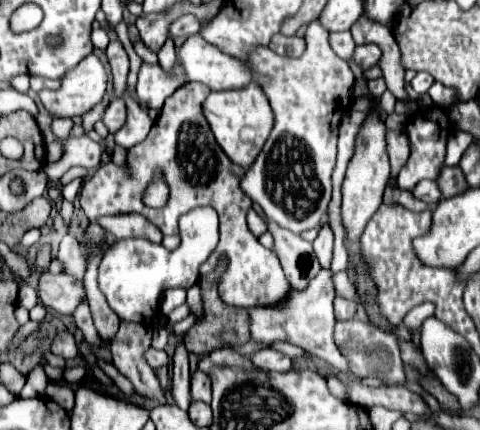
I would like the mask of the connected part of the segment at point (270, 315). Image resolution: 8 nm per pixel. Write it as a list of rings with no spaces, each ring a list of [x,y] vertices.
[[[321,268],[321,272],[309,282],[305,290],[291,290],[287,302],[279,308],[251,308],[251,338],[259,342],[273,342],[273,340],[285,340],[289,344],[295,344],[303,348],[307,354],[319,356],[327,360],[339,374],[351,376],[349,362],[343,358],[339,348],[333,342],[333,326],[335,326],[335,314],[333,314],[333,298],[335,298],[335,286],[333,286],[333,272]]]

